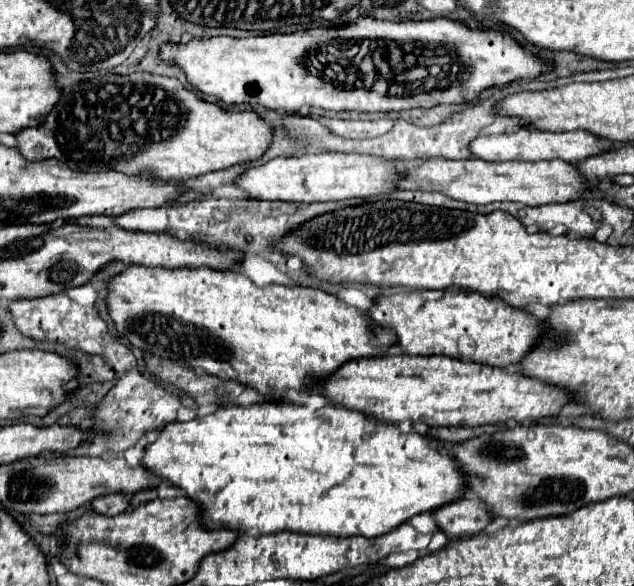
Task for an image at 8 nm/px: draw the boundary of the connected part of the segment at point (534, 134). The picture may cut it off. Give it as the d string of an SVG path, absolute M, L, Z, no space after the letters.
M520 127L516 133L502 133L502 135L484 135L476 137L470 143L472 157L486 159L486 161L552 161L552 159L564 159L568 163L578 163L590 155L602 153L606 147L598 143L596 135L588 131L568 131L568 133L550 133L550 131L538 131L538 129L526 129Z

